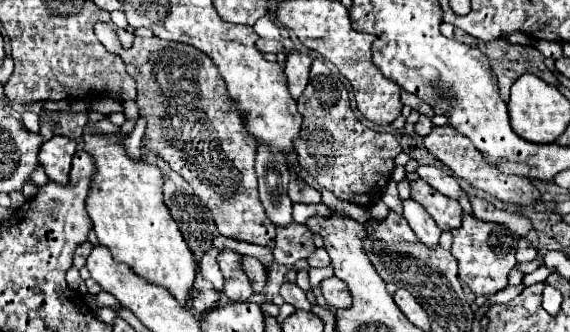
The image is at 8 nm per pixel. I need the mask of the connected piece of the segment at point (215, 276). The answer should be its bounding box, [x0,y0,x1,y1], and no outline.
[200,249,224,291]

